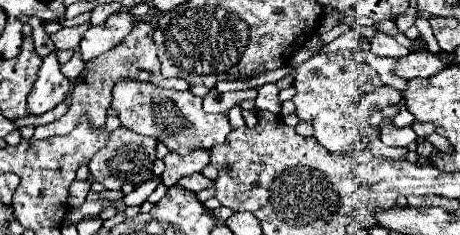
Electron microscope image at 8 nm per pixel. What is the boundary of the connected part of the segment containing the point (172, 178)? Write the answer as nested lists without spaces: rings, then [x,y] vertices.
[[[193,150],[193,154],[187,154],[187,156],[169,152],[163,158],[163,162],[165,162],[165,172],[161,174],[161,178],[163,178],[163,184],[171,188],[173,184],[177,184],[179,178],[193,172],[201,172],[209,164],[209,150]]]

